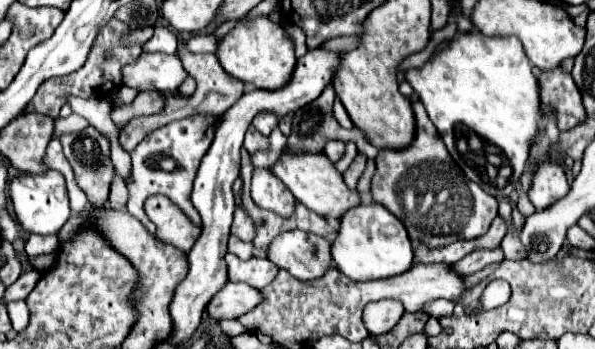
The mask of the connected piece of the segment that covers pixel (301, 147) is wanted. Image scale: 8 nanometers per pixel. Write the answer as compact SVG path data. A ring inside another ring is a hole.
M329 84L323 94L311 102L317 110L297 110L293 116L293 130L287 138L287 148L293 152L321 152L323 142L329 138L335 140L355 140L359 142L363 136L359 130L343 130L333 116L333 100L335 90Z

